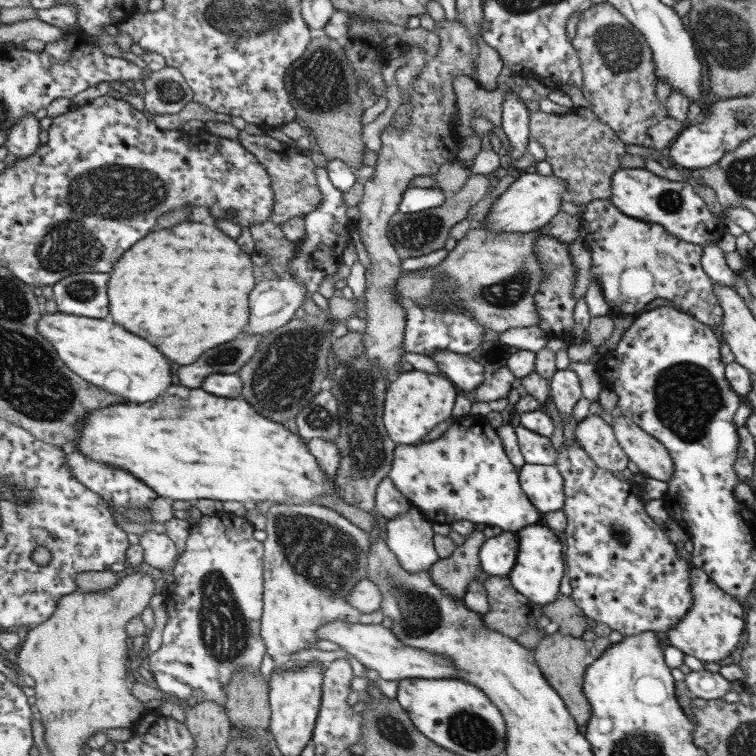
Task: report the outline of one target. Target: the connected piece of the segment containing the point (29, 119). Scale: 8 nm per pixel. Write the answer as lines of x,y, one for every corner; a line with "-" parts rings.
33,115
23,116
19,122
10,130
4,146
8,152
17,158
27,158
35,154
40,147
39,132
41,124

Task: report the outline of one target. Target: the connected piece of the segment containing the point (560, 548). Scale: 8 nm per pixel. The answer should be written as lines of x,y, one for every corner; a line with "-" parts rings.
541,523
522,528
517,533
521,537
518,563
509,575
513,587
520,594
530,598
533,604
542,606
554,603
562,596
559,586
561,586
563,576
565,576
565,565
567,565
566,557
563,557
563,553
565,553
563,536
557,537
557,532

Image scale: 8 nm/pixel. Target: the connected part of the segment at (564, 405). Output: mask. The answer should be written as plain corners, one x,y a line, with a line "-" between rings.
558,370
550,379
551,396
556,409
560,413
560,425
573,419
573,412
577,402
583,398
583,388
581,388
581,377
577,376
574,370

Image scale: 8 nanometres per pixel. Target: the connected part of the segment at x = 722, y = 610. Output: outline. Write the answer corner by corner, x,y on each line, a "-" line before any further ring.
692,567
689,573
691,581
692,603
686,614
674,624
667,632
666,638
669,644
685,655
694,656
701,662
717,662
729,656
743,632
743,605
738,603
735,597
729,596
723,590
719,590
705,576
702,568

